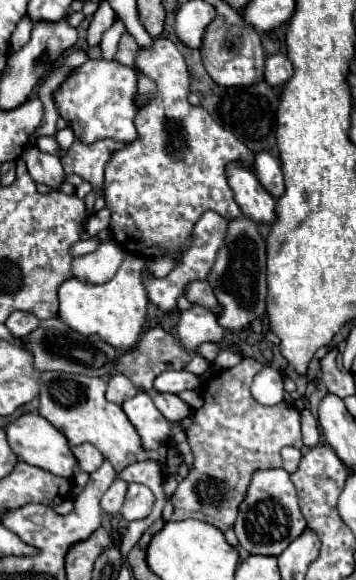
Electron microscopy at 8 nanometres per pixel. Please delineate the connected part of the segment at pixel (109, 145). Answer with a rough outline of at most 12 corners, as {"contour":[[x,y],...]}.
{"contour":[[75,139],[61,159],[93,191],[87,209],[103,195],[105,167],[125,143],[103,139],[89,145]]}

